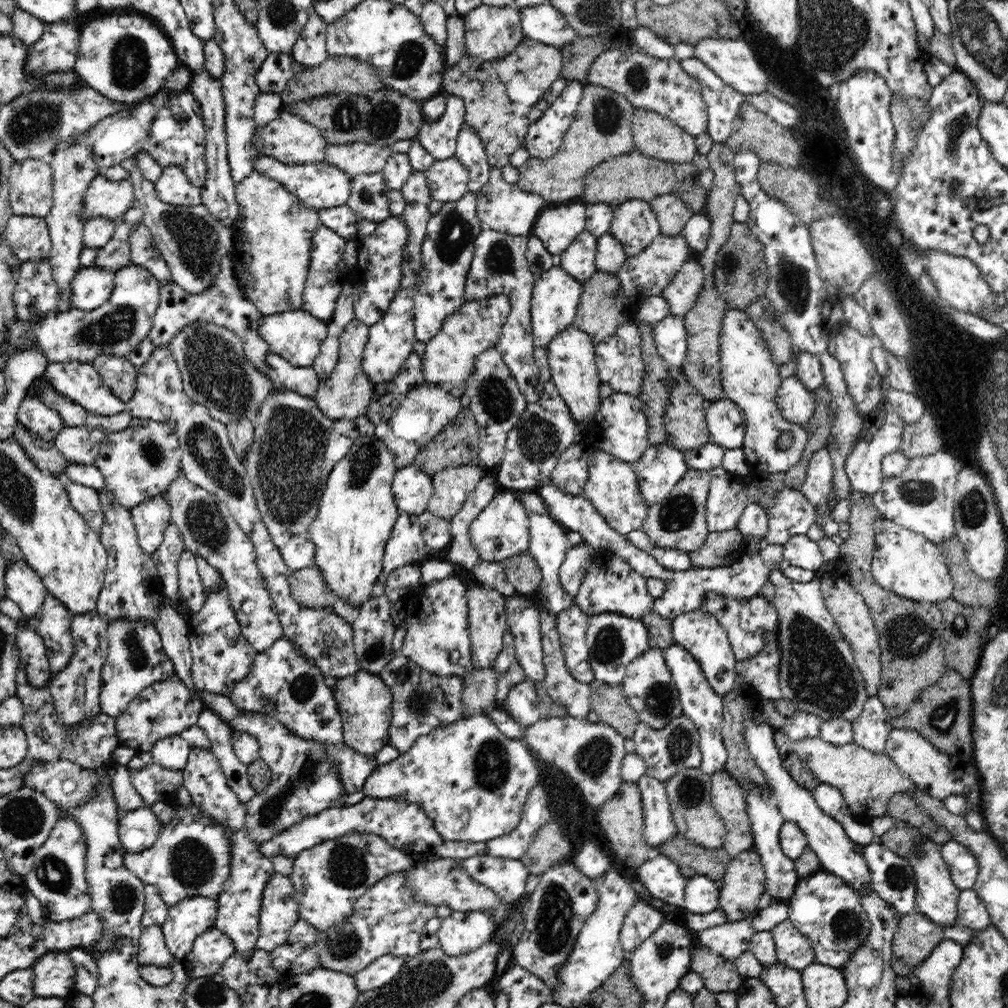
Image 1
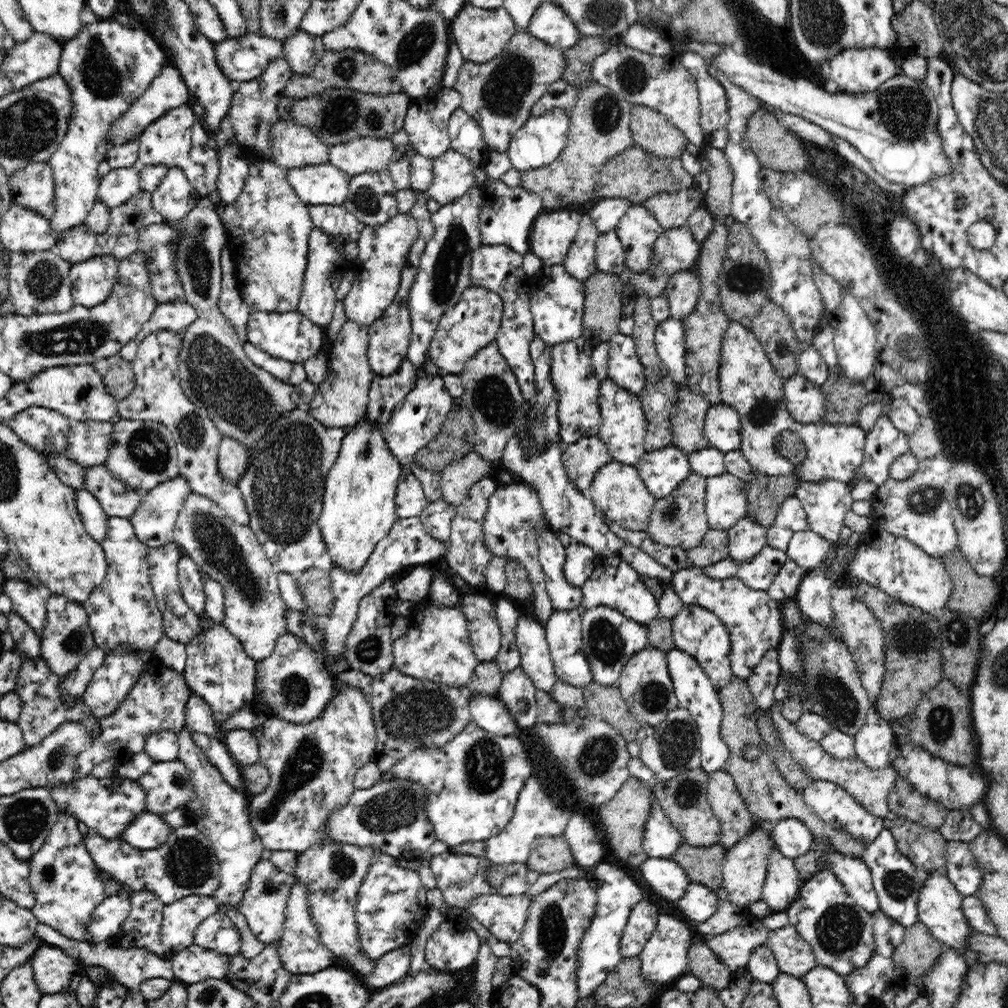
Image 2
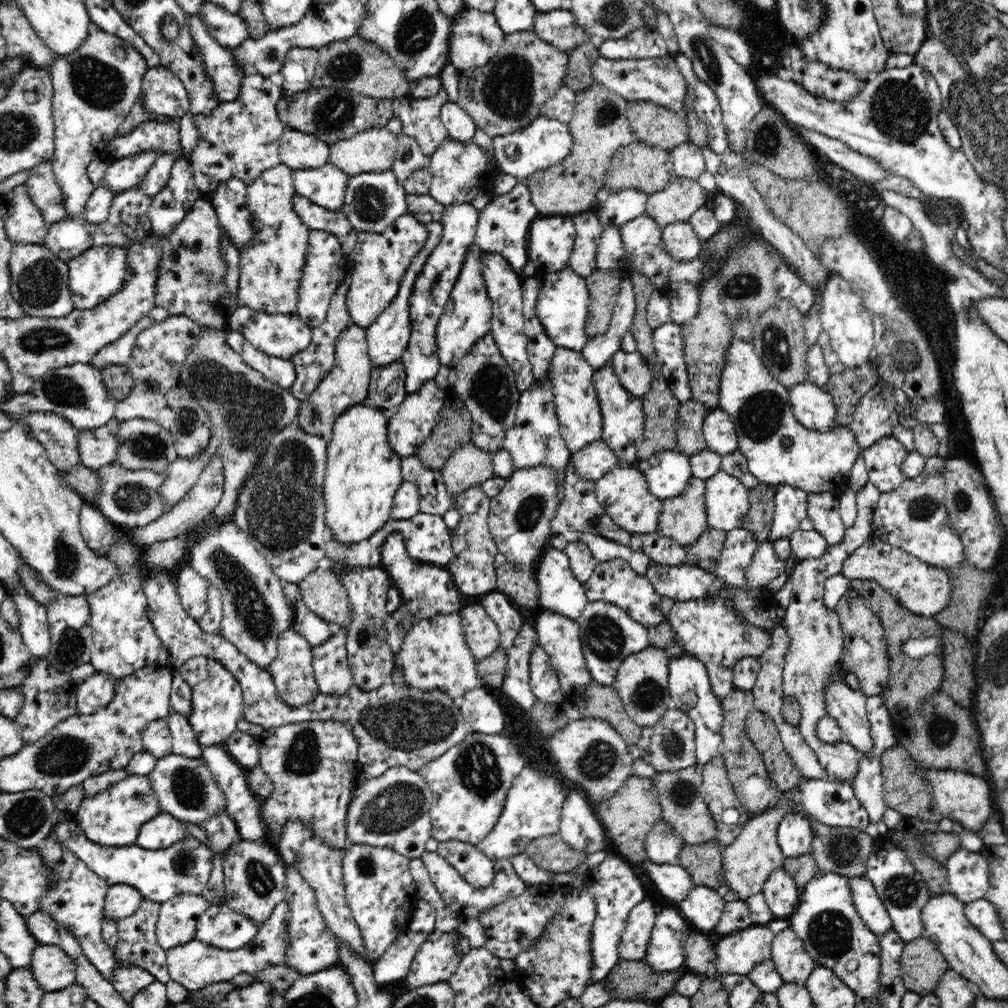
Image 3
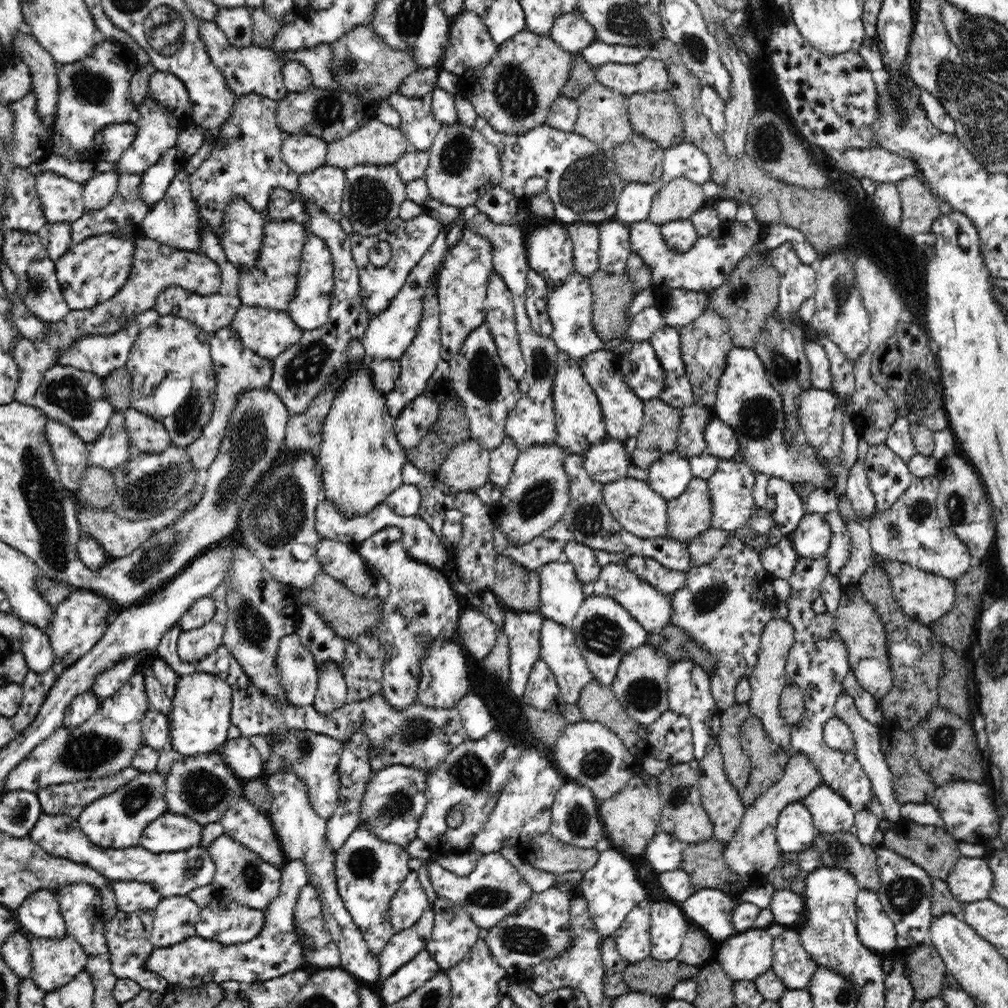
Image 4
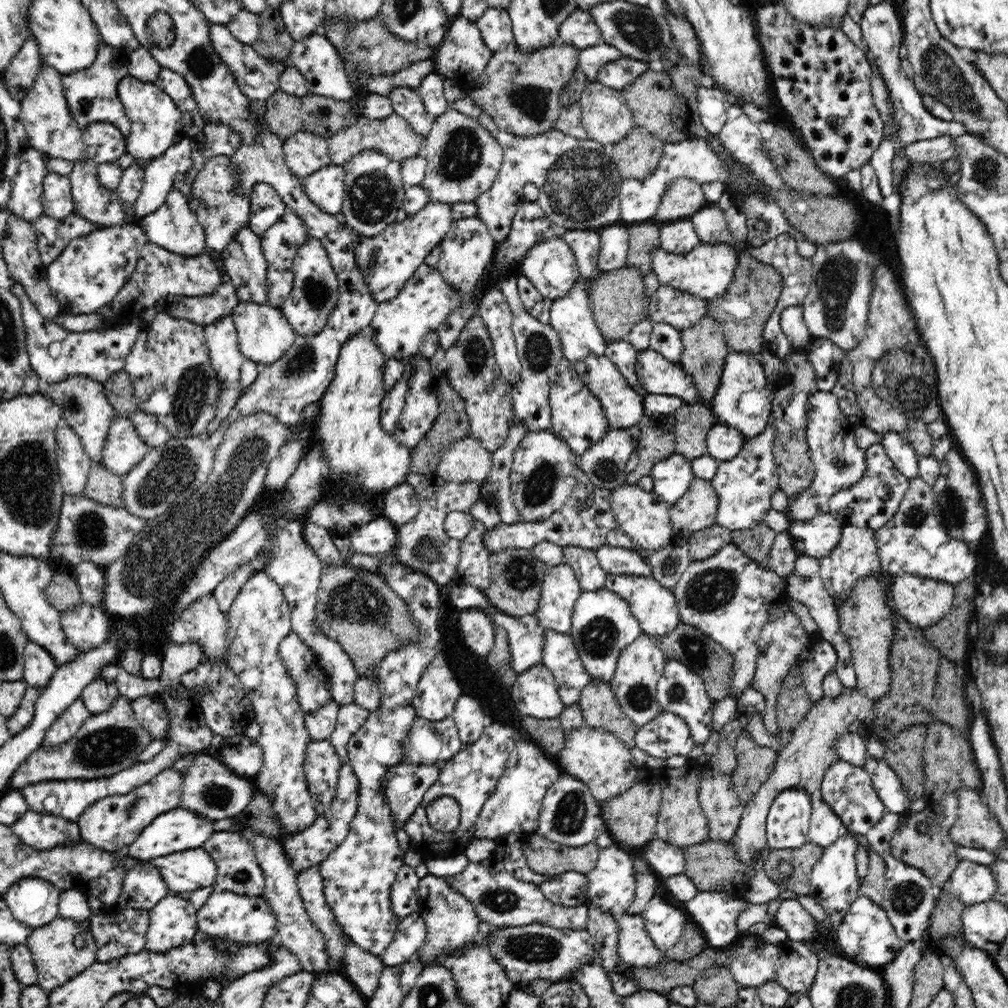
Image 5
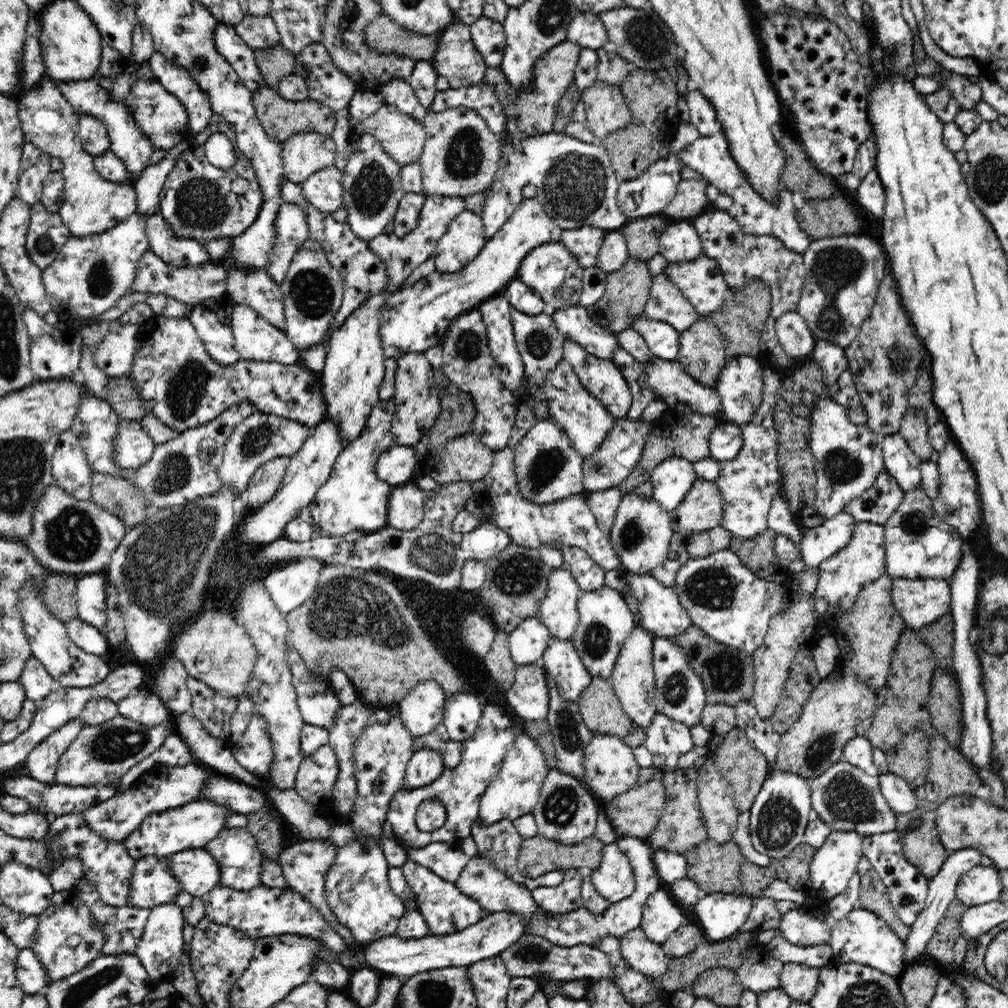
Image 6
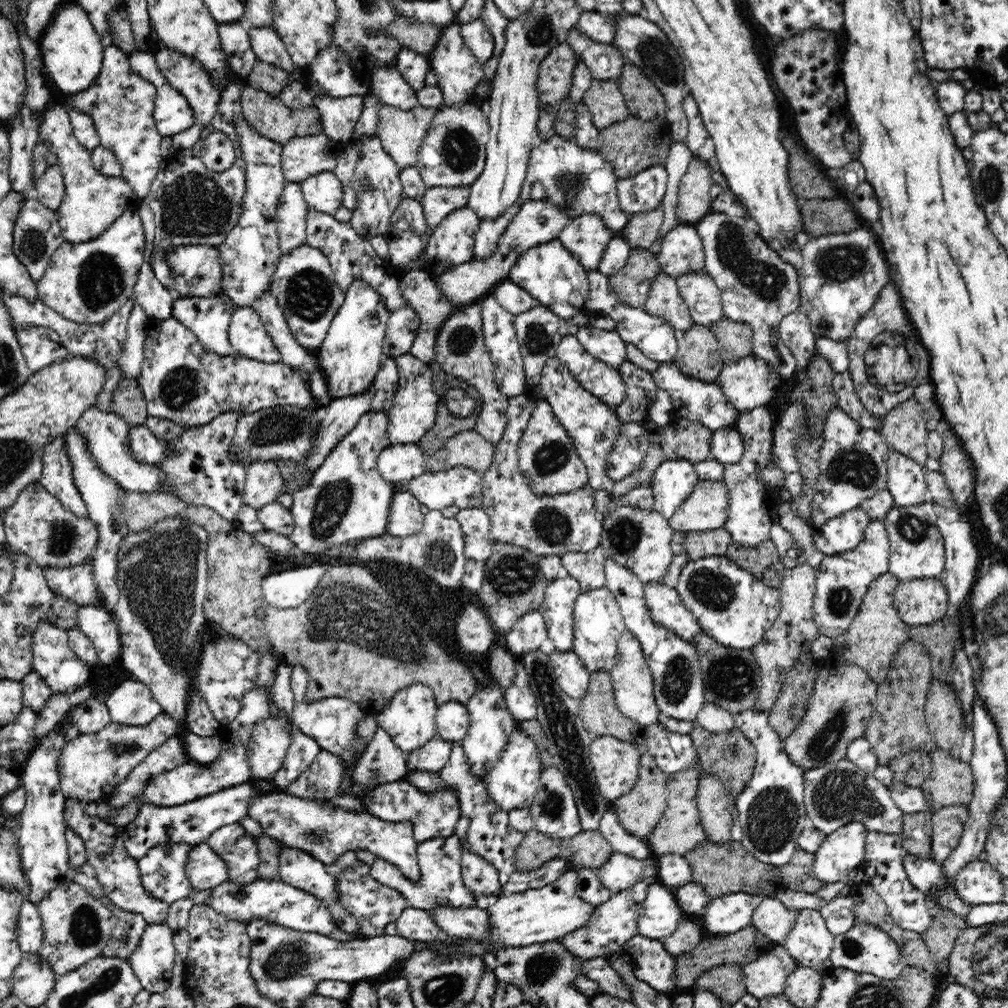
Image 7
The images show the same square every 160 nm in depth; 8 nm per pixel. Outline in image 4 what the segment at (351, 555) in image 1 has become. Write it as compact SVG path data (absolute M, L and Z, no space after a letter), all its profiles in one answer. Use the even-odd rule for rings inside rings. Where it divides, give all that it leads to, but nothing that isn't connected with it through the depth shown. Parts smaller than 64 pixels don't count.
M365 357L360 358L360 360L356 360L356 362L348 361L348 374L346 374L346 378L342 380L342 386L336 390L336 394L334 394L334 400L332 400L332 406L330 406L330 410L328 410L326 418L324 418L322 428L322 444L320 444L320 452L318 452L316 455L316 464L318 466L318 472L321 475L323 484L323 494L326 498L330 499L330 501L332 501L336 507L338 507L338 510L342 511L344 514L366 514L370 512L370 510L377 508L378 504L385 502L387 496L392 494L394 490L400 488L404 482L403 468L407 463L407 451L397 439L394 430L395 418L390 416L390 413L388 413L385 403L385 395L376 388L372 377L369 375L370 360L371 359Z

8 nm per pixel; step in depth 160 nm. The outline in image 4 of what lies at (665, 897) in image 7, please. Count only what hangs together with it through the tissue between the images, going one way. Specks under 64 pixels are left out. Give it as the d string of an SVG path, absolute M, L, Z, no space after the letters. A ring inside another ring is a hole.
M669 899L652 902L650 906L651 957L658 960L676 959L690 920L679 904Z

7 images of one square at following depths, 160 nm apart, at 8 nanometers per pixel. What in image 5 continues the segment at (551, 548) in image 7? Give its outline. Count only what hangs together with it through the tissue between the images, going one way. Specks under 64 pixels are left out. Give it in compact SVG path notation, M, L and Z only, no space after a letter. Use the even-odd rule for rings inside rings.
M523 422L512 424L504 444L493 453L491 471L481 482L479 499L492 504L497 517L506 525L526 522L514 505L510 471L514 451L528 431L530 430ZM600 544L600 546L595 549L595 554L600 563L600 567L607 574L626 574L634 576L652 575L646 559L642 558L641 554L637 554L633 550L620 546Z

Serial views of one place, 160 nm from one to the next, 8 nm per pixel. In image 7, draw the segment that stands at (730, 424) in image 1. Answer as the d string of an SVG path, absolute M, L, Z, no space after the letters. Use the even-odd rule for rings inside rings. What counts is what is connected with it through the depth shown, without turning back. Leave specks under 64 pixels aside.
M722 427L711 436L711 458L723 465L737 463L743 455L741 434L733 427Z

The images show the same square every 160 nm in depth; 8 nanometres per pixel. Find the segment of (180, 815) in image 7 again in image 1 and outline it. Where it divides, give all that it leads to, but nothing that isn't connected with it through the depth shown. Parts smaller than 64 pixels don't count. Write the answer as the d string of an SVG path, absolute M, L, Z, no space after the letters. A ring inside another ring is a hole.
M148 806L127 811L119 820L119 841L123 850L142 852L150 848L158 840L163 825Z

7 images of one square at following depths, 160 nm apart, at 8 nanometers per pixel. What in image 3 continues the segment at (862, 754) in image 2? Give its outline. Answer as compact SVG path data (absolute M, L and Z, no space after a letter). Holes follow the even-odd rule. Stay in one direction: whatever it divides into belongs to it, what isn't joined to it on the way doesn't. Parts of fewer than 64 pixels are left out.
M872 750L871 757L861 757L858 774L850 785L868 813L868 824L880 822L887 804L883 797L882 765L878 753Z

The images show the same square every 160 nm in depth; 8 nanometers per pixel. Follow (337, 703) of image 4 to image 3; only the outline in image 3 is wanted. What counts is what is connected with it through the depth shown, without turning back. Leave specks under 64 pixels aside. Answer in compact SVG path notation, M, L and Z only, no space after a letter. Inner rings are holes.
M337 628L326 644L313 648L312 666L320 694L342 696L353 685L346 640L346 628Z

